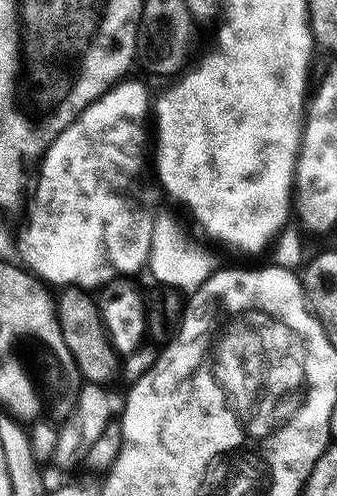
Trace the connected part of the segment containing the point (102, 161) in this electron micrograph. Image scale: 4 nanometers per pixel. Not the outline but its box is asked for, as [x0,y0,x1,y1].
[17,77,155,289]

